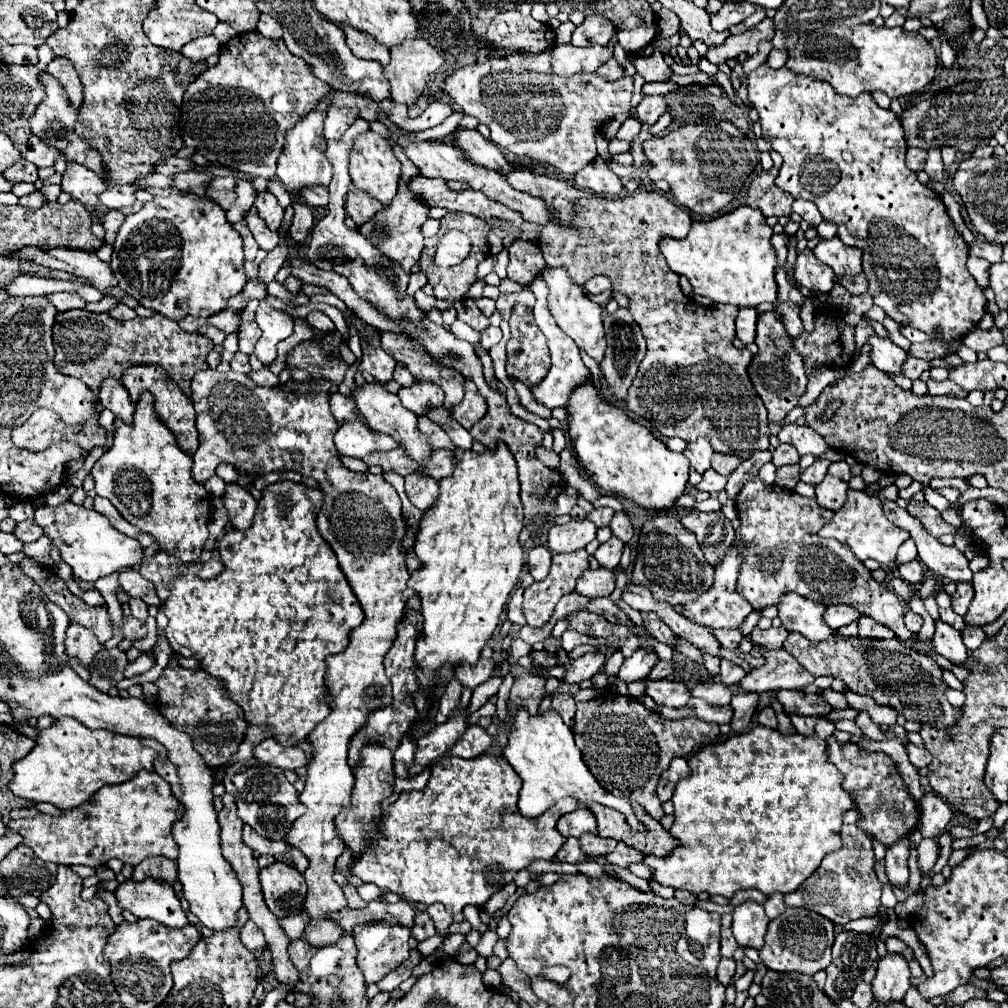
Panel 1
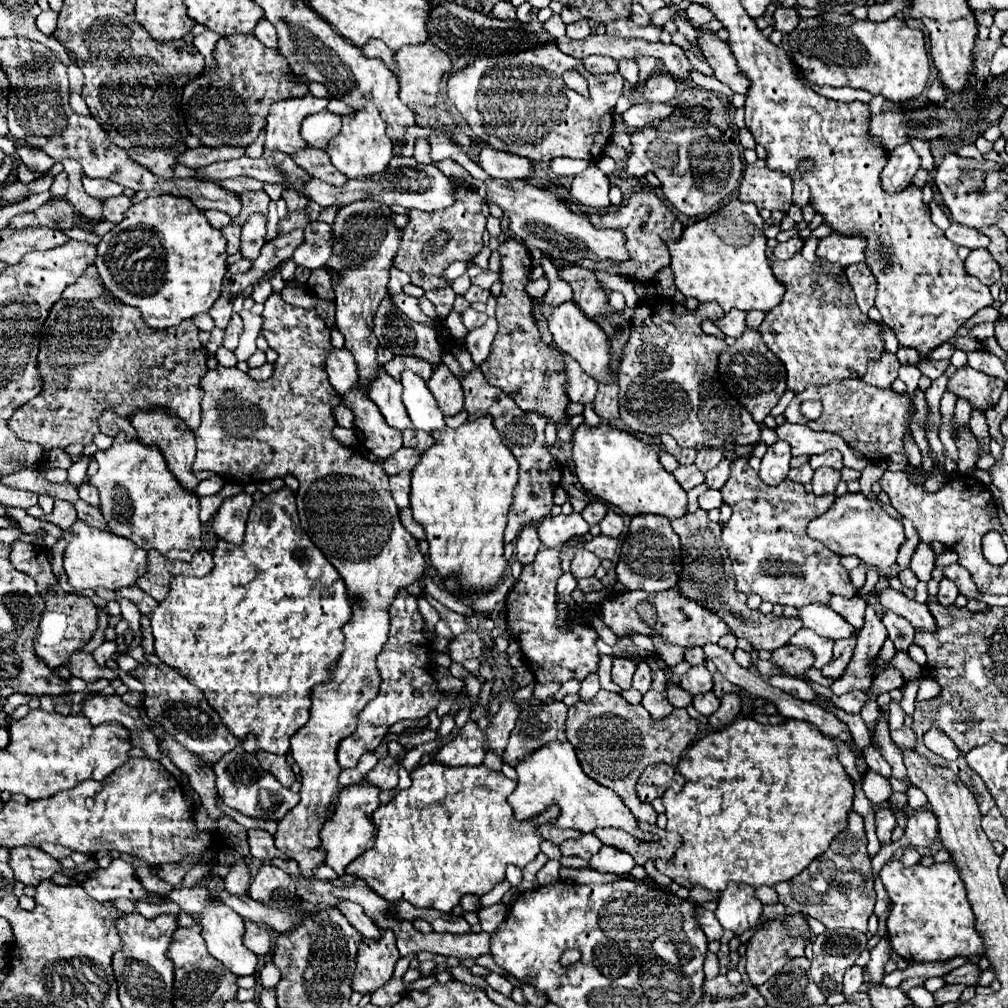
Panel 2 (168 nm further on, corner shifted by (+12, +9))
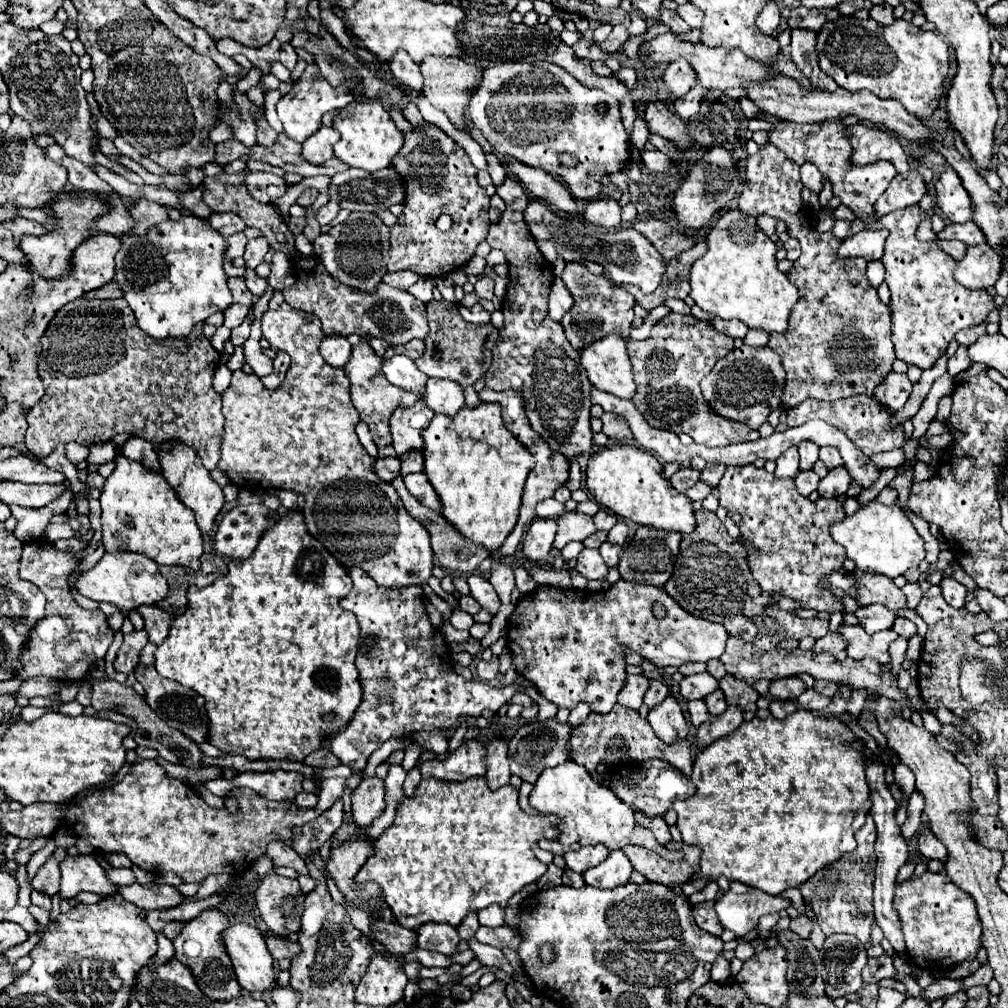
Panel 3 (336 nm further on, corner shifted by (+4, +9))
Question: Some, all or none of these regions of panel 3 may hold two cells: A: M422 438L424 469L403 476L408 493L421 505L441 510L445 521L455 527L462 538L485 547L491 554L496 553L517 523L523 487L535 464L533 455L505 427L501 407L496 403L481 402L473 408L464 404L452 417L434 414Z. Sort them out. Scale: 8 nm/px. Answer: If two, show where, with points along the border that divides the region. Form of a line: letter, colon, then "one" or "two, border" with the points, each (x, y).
A: two, border (423, 471), (429, 485), (435, 492), (441, 509)

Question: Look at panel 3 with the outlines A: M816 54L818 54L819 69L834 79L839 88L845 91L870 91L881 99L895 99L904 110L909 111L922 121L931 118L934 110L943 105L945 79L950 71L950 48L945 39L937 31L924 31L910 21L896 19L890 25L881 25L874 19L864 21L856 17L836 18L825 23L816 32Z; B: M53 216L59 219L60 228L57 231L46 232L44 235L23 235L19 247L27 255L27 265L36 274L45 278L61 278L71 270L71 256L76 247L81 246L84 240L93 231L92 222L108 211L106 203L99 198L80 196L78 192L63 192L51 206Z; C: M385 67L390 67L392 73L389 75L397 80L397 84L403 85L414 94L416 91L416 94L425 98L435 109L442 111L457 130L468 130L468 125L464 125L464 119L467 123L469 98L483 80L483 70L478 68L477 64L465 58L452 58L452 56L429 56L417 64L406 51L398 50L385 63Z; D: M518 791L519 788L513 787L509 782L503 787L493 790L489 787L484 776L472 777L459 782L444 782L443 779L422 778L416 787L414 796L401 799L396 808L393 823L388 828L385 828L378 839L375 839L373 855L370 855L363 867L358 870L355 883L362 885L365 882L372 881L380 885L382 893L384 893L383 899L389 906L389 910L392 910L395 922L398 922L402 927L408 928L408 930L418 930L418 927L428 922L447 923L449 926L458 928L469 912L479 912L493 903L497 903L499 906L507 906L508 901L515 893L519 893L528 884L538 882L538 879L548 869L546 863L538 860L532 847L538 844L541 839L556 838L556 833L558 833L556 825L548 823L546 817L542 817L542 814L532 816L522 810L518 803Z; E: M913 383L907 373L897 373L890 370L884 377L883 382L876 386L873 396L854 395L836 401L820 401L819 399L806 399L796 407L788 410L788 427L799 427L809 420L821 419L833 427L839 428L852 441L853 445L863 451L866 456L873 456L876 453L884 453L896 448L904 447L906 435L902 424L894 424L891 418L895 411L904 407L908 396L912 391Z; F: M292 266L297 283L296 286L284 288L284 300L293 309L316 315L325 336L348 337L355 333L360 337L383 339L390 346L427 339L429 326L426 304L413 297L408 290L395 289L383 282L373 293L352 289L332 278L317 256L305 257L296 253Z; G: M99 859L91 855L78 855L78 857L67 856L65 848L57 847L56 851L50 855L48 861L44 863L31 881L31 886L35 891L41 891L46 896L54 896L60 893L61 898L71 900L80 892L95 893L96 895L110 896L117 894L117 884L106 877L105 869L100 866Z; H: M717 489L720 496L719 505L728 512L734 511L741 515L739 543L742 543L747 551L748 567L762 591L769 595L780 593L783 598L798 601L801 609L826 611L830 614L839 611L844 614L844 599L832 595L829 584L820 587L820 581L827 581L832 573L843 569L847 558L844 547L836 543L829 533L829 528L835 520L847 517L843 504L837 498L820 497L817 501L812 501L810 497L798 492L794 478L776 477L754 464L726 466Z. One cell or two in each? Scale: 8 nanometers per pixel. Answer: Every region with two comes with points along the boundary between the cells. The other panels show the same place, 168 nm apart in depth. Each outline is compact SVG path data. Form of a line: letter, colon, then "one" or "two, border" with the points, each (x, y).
A: one
B: one
C: two, border (419, 64), (419, 73), (422, 77), (419, 94)
D: one
E: two, border (873, 395), (883, 404), (893, 413)
F: one
G: two, border (66, 855), (59, 865), (59, 892)
H: one

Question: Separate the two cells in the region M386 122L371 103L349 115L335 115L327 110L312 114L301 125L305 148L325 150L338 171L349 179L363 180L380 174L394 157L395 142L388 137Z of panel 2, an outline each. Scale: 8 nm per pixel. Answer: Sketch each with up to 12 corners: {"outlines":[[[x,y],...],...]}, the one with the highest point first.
{"outlines":[[[371,103],[341,116],[325,149],[338,171],[380,174],[395,142]],[[327,110],[301,125],[305,148],[325,150],[341,128],[341,115]]]}

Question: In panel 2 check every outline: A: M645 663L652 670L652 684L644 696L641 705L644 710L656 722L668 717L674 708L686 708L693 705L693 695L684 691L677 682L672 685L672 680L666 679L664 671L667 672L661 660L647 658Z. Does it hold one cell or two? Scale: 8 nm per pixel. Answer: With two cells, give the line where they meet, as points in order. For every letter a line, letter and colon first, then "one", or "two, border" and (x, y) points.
A: two, border (668, 680), (666, 696), (675, 707)

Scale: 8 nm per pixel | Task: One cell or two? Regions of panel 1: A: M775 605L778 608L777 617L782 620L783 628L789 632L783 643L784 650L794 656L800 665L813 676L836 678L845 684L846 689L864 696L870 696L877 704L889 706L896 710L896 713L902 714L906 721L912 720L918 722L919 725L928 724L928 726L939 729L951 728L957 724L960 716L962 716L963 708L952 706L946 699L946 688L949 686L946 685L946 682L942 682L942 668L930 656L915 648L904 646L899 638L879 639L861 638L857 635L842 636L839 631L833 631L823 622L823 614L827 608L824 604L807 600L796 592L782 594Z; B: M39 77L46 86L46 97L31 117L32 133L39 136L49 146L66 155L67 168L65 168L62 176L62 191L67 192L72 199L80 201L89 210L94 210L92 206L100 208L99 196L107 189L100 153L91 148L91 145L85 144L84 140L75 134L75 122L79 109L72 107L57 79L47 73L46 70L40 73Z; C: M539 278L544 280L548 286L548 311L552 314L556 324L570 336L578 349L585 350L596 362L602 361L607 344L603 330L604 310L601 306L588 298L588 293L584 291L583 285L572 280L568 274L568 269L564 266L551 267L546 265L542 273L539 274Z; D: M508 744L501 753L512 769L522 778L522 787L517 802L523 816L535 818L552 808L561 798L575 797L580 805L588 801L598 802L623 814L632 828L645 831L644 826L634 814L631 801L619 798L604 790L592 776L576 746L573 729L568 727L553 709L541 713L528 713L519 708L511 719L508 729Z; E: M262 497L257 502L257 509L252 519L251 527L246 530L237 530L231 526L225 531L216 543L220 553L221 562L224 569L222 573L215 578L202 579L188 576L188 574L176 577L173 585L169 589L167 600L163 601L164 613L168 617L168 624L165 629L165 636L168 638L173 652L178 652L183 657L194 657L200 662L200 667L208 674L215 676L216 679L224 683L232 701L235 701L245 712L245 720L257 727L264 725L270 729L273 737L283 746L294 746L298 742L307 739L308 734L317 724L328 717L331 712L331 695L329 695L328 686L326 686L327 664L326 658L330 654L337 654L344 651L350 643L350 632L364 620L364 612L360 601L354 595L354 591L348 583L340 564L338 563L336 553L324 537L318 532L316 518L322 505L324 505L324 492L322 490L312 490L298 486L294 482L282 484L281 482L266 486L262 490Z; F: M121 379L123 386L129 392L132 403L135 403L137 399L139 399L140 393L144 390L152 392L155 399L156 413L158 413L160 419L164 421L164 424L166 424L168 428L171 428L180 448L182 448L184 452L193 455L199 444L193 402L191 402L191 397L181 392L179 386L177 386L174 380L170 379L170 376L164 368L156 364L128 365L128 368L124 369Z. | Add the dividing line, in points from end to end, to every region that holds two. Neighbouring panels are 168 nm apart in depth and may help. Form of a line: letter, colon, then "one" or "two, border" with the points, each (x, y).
A: two, border (833, 631), (826, 639), (820, 640), (809, 639), (797, 631), (789, 633)
B: two, border (67, 161), (85, 164), (103, 179)
C: one
D: one
E: one
F: one

